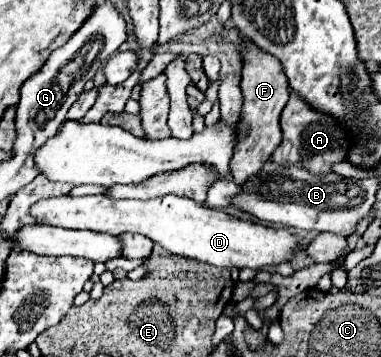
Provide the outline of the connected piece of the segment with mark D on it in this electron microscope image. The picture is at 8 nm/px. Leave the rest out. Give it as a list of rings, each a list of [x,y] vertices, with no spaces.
[[[105,195],[91,197],[49,197],[33,205],[31,217],[37,223],[65,227],[65,229],[87,229],[109,235],[119,233],[141,233],[153,243],[159,243],[165,251],[199,259],[217,267],[251,267],[259,269],[263,265],[275,265],[289,261],[293,251],[303,249],[301,243],[285,229],[271,229],[261,223],[241,221],[223,211],[215,211],[187,197],[157,197],[157,199],[109,199]]]

